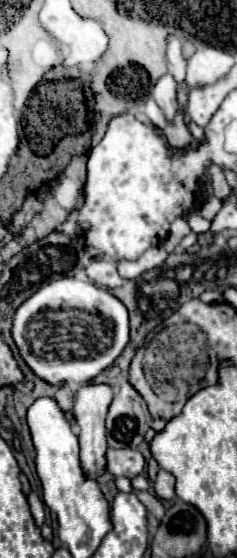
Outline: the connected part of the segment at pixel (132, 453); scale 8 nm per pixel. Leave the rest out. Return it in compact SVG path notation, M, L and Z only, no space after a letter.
M107 449L107 471L111 475L135 477L143 473L145 459L137 449Z

